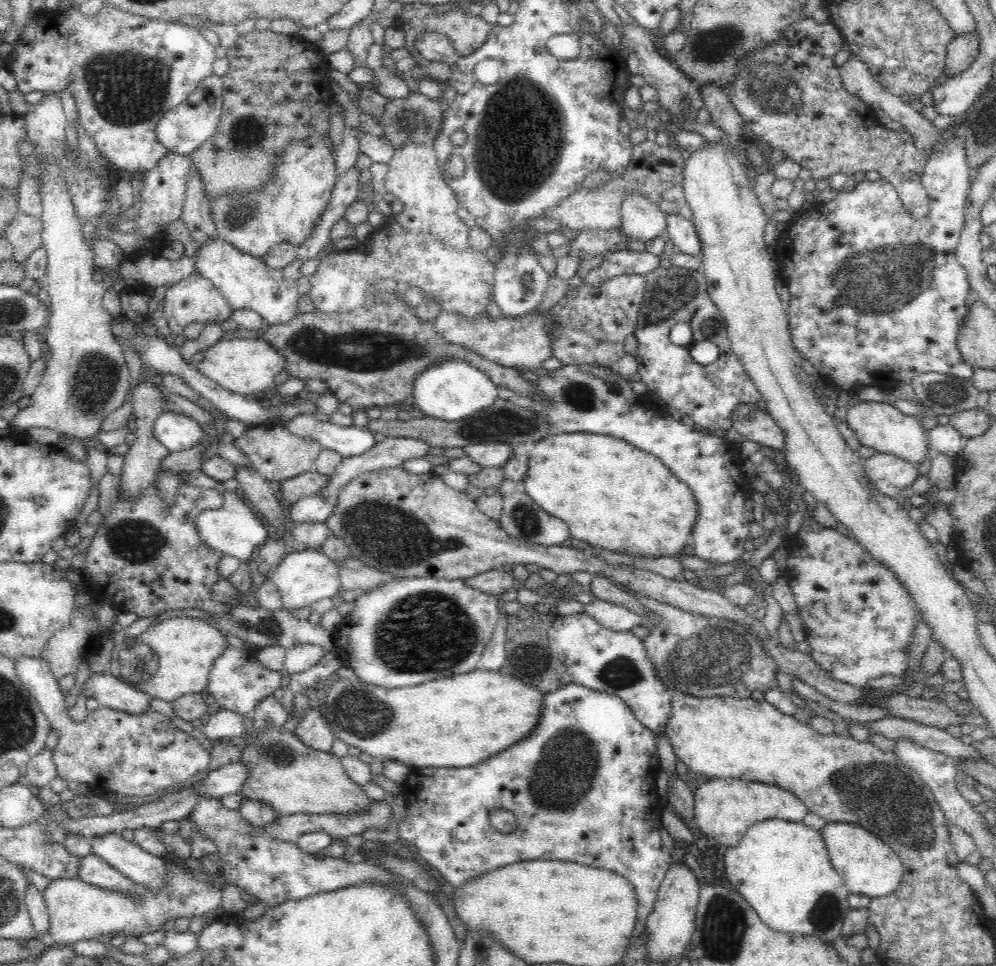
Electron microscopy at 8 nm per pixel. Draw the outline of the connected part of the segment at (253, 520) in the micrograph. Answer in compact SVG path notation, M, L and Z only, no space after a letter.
M200 469L194 470L194 472L178 472L178 478L181 483L214 489L223 496L224 504L219 509L206 509L196 516L194 526L198 531L200 541L220 556L232 556L238 558L240 562L251 560L259 546L262 546L269 538L266 527L251 505L246 505L242 498L238 498L236 491L226 491L221 482L210 478Z

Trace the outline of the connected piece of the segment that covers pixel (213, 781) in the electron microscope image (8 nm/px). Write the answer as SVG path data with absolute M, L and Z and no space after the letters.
M241 760L238 762L231 762L212 772L207 772L201 776L201 785L197 788L204 797L220 798L220 796L226 796L226 794L240 794L241 788L245 785L247 778L249 777L249 768Z

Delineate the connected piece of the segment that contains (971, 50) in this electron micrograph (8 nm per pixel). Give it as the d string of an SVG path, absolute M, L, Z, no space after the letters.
M977 29L970 34L956 34L947 46L945 74L953 77L964 72L978 58L980 41Z

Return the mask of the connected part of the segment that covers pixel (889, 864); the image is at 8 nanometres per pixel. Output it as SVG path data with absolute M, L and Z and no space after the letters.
M826 822L818 831L826 845L832 867L844 881L849 894L865 894L870 898L885 897L900 886L903 864L899 854L887 842L853 822Z

